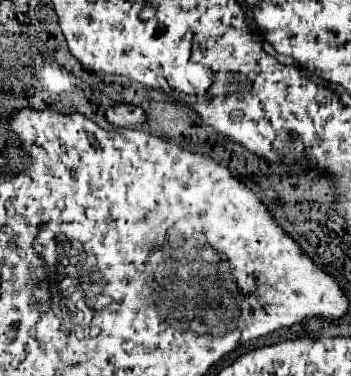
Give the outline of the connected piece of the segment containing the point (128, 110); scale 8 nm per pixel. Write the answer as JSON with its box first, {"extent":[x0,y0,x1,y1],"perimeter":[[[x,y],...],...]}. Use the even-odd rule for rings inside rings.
{"extent":[106,104,146,128],"perimeter":[[[120,104],[114,106],[106,112],[106,118],[110,124],[126,128],[126,126],[138,126],[138,124],[146,124],[146,114],[142,108],[132,106],[132,104]]]}

